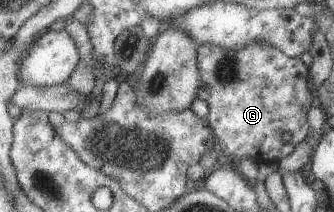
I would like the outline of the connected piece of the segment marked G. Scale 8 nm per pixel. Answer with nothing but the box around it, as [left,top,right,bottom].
[198,42,312,164]

